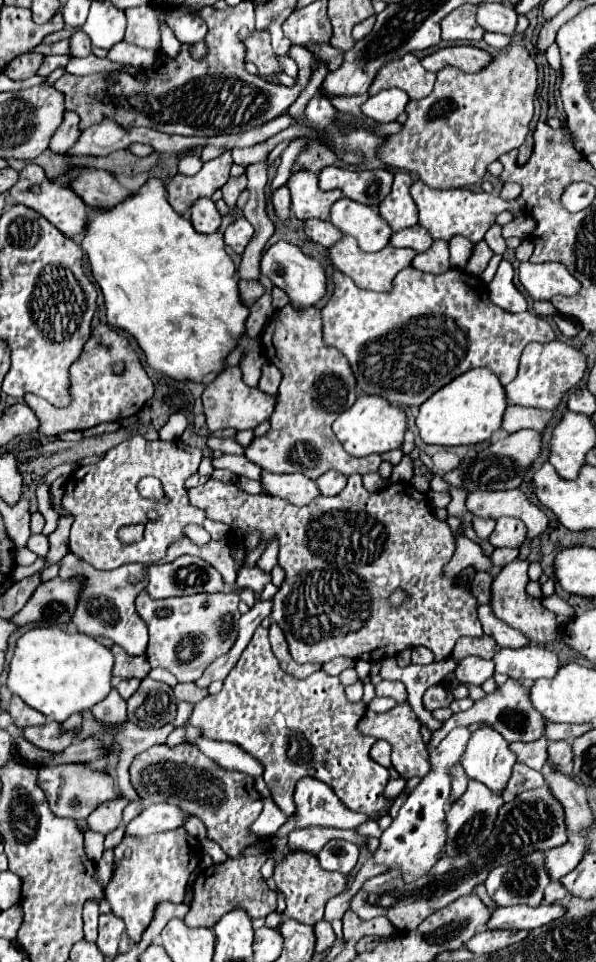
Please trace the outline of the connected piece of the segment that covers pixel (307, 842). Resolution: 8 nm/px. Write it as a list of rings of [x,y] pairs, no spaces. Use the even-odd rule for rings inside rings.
[[[308,827],[308,829],[300,829],[300,831],[292,831],[290,837],[288,837],[288,847],[292,851],[298,851],[298,849],[304,849],[308,853],[314,853],[320,851],[320,847],[324,847],[326,841],[334,839],[334,837],[342,837],[342,839],[348,839],[348,841],[354,841],[354,843],[366,843],[366,837],[360,837],[356,835],[354,831],[342,831],[342,829],[328,829],[328,827]]]

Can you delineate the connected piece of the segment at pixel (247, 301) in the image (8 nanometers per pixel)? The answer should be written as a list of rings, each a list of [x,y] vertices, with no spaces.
[[[240,279],[238,281],[238,291],[240,291],[242,305],[250,307],[264,293],[264,287],[258,281],[244,281],[244,279]]]

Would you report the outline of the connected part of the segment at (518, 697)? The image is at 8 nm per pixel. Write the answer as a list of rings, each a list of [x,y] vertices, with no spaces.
[[[510,681],[506,685],[502,685],[496,693],[492,695],[486,695],[484,699],[476,701],[468,711],[462,711],[462,713],[454,713],[450,719],[446,719],[442,723],[440,729],[432,731],[432,739],[428,741],[428,749],[434,749],[452,729],[456,727],[468,727],[472,723],[478,723],[478,721],[484,721],[484,723],[490,723],[504,739],[508,739],[510,743],[512,741],[534,741],[534,739],[540,739],[542,737],[542,731],[544,731],[544,717],[532,707],[530,699],[528,699],[528,689],[524,689],[522,685]]]

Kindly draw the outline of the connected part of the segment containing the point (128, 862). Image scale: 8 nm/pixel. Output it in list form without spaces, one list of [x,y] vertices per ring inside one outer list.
[[[182,827],[174,831],[154,833],[140,841],[124,837],[122,843],[114,849],[114,877],[106,889],[106,899],[112,911],[124,919],[126,933],[130,941],[140,941],[144,927],[152,919],[152,907],[160,901],[182,903],[188,877],[196,869],[200,859],[200,847]]]

